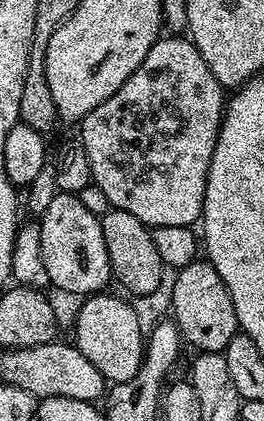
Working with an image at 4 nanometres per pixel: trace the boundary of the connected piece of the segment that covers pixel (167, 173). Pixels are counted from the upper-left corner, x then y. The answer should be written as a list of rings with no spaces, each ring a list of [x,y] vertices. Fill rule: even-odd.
[[[167,34],[156,40],[149,54],[145,54],[145,62],[129,74],[125,86],[113,98],[105,98],[101,106],[83,117],[77,136],[85,146],[85,154],[89,154],[92,181],[105,190],[112,208],[133,214],[150,229],[191,226],[203,214],[209,162],[224,115],[225,90],[213,78],[213,70],[205,66],[197,46],[182,35]]]

